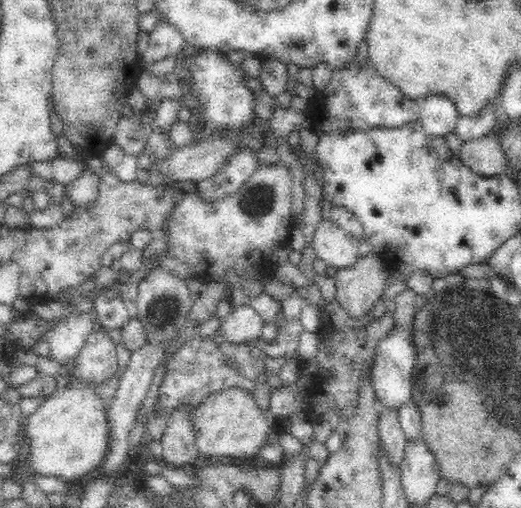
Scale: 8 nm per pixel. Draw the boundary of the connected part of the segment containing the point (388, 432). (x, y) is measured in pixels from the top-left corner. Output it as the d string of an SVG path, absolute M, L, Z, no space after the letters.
M385 407L379 413L379 439L387 449L387 459L399 469L403 463L407 439L399 423L399 411L395 411L393 407Z

